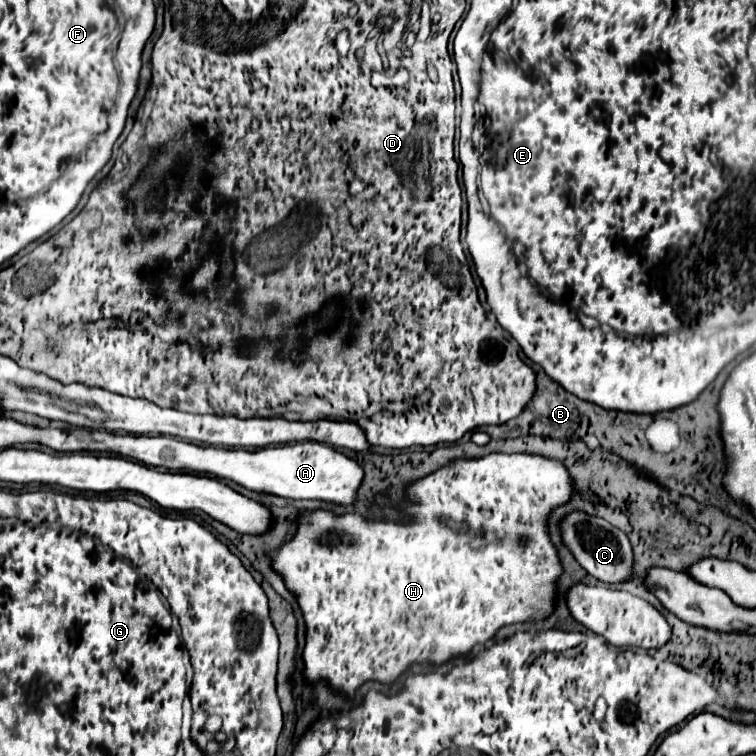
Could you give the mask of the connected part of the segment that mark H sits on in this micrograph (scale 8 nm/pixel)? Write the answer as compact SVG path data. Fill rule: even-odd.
M489 454L477 460L455 460L447 468L441 468L433 474L429 474L423 480L413 482L407 486L407 500L403 506L409 514L413 514L413 524L399 526L391 522L367 522L357 514L345 514L341 518L335 518L331 512L317 510L313 514L305 512L299 520L299 532L293 538L293 542L287 542L281 546L279 552L273 554L273 568L285 578L287 588L297 594L297 602L303 610L305 622L307 622L307 644L303 650L303 662L305 662L305 676L307 680L329 680L333 688L339 688L347 692L349 696L355 694L355 690L367 682L367 680L379 680L379 682L393 682L411 662L423 662L423 660L447 660L449 656L463 654L471 650L475 644L485 644L493 634L507 624L515 622L535 622L543 616L549 616L553 612L553 600L555 600L555 580L561 574L561 564L557 558L557 550L553 548L549 536L547 536L547 514L557 506L565 504L571 498L573 484L565 470L565 466L557 460L549 460L535 454Z

